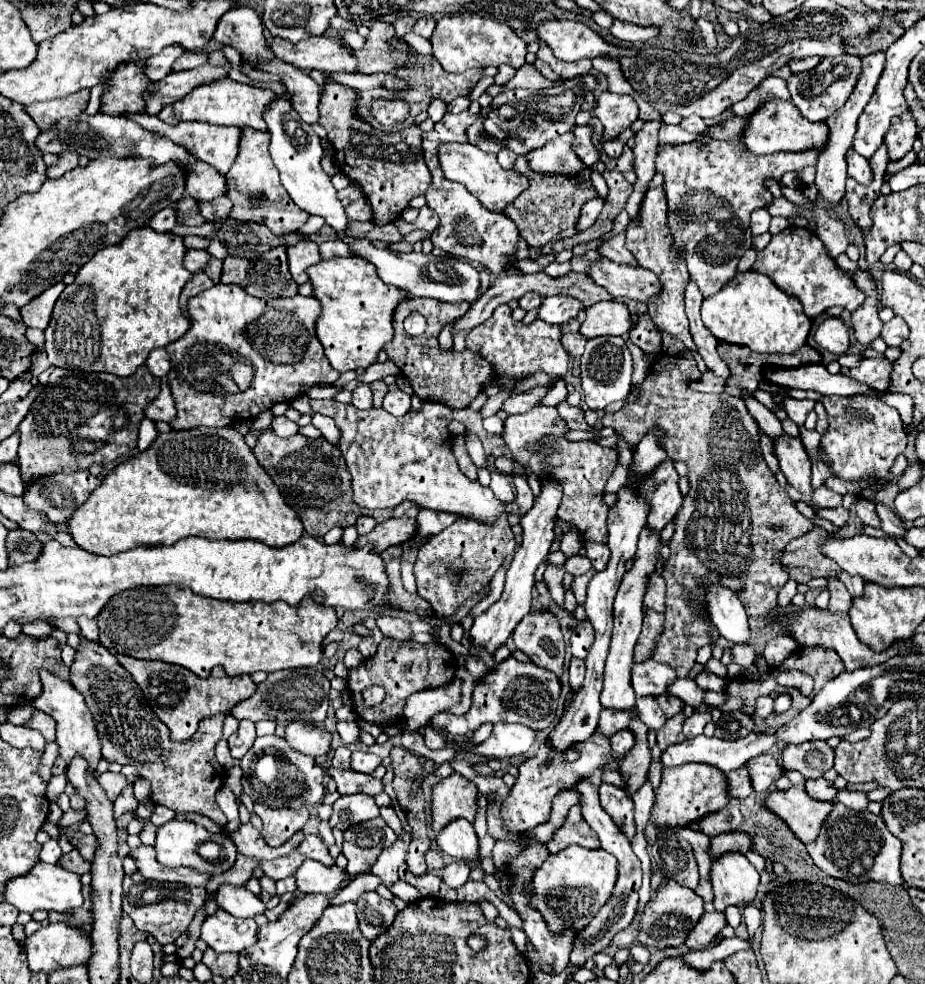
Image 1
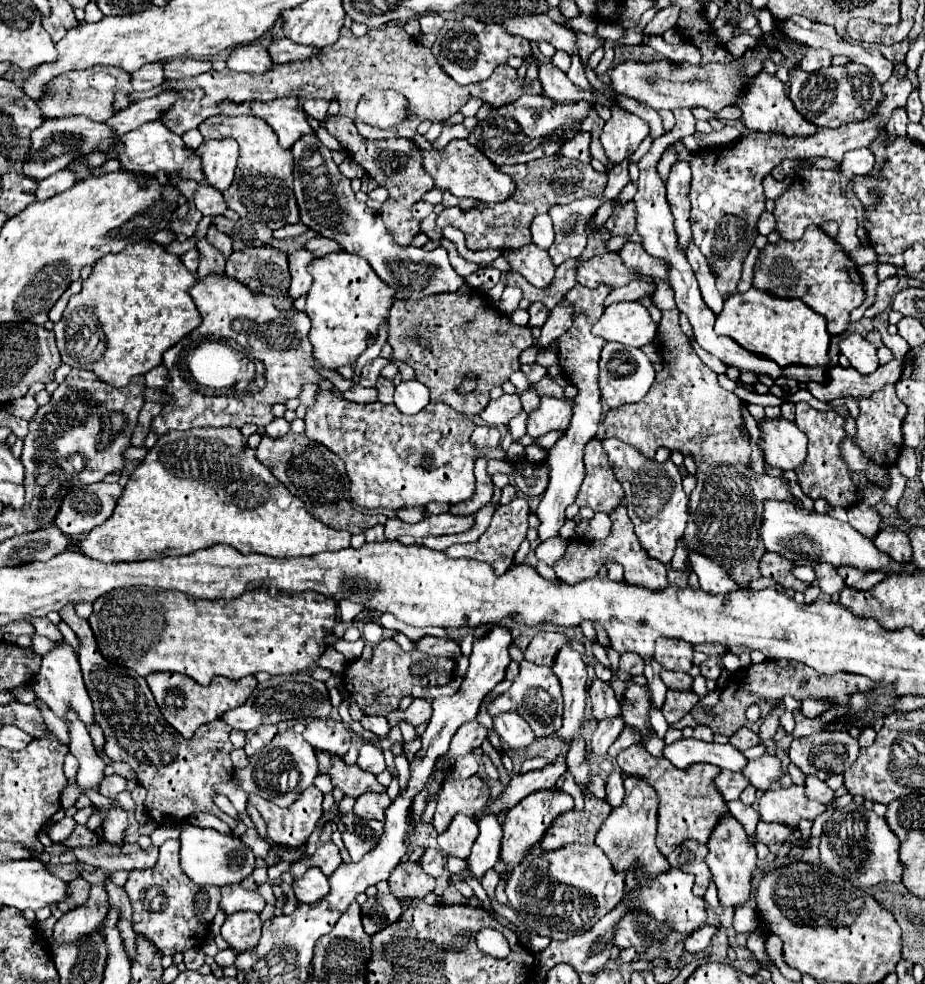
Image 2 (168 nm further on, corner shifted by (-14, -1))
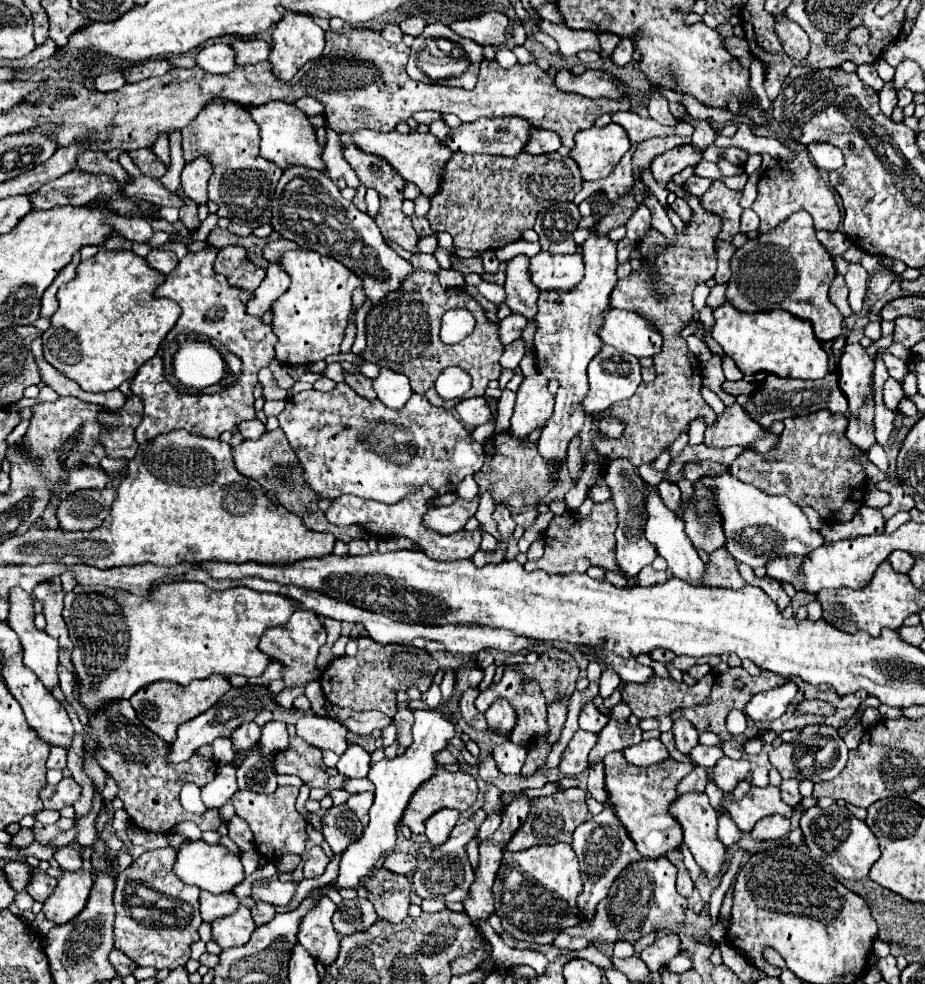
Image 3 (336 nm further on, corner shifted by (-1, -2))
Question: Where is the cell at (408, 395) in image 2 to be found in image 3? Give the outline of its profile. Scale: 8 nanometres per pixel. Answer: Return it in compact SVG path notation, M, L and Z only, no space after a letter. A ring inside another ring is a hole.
M391 369L379 371L379 375L373 379L373 389L377 391L379 401L383 401L391 409L401 409L413 395L409 387L409 379Z

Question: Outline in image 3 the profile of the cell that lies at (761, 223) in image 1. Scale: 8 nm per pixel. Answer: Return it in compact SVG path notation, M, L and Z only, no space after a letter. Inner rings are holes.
M743 211L741 215L741 233L749 233L749 231L757 231L759 229L759 217L755 211Z

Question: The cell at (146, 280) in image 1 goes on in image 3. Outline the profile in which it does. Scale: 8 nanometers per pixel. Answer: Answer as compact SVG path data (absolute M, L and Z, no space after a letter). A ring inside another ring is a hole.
M101 251L81 261L75 279L59 287L59 309L51 317L51 327L43 333L45 361L73 379L83 391L113 391L123 381L133 379L137 369L157 353L161 341L181 315L181 307L171 299L155 299L153 291L161 281L165 281L165 275L153 271L145 259L133 251Z

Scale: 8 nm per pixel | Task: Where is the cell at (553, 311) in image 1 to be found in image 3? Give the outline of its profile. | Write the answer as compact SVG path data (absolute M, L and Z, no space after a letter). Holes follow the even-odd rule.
M517 339L517 341L513 341L511 345L505 347L499 363L501 363L503 369L515 369L523 355L525 355L525 343L523 343L523 339Z

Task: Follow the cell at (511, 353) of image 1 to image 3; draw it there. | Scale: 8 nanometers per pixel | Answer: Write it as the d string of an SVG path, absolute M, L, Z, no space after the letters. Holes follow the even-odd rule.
M481 281L481 283L477 285L477 289L479 289L479 293L481 293L485 299L493 301L495 305L501 305L501 303L503 303L503 299L505 299L505 289L503 289L501 285Z

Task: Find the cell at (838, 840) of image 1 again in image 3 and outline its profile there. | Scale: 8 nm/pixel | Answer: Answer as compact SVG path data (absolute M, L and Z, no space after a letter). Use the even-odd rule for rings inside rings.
M831 805L827 809L811 807L801 815L801 831L809 847L809 857L817 861L827 871L841 875L843 879L863 879L869 875L869 869L879 859L879 843L873 837L871 829L865 827L865 821L853 817L845 807Z

